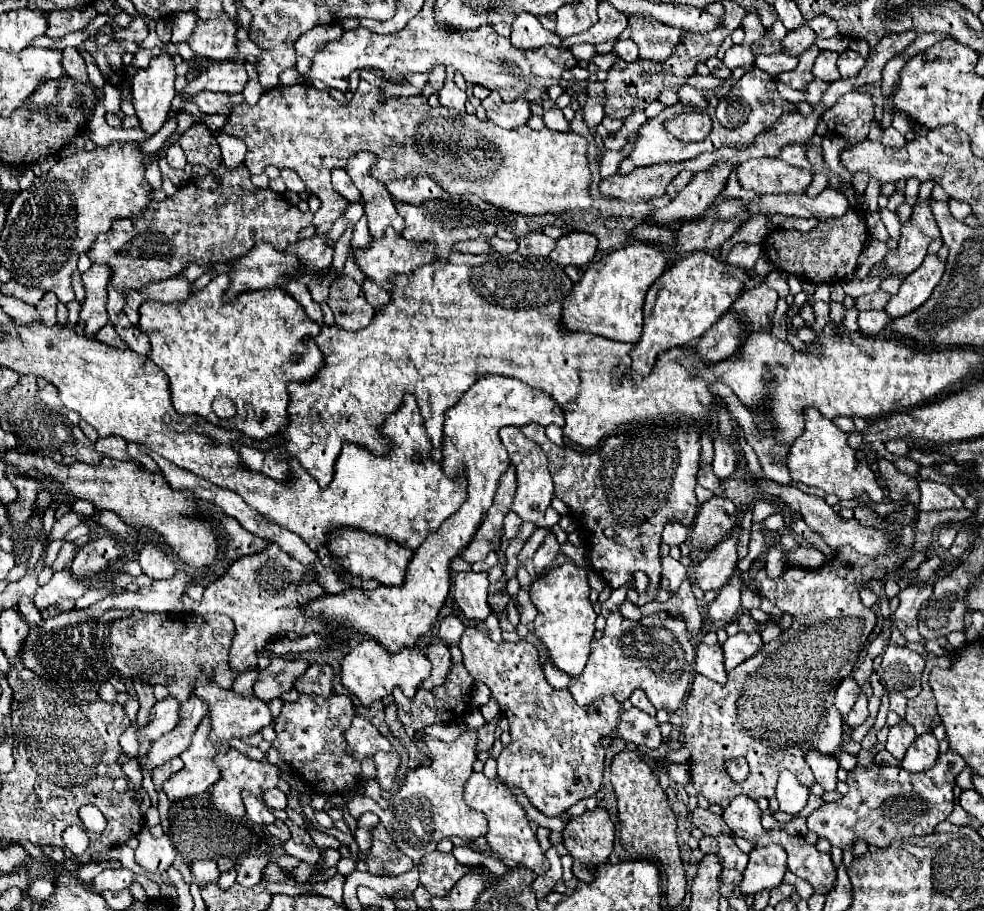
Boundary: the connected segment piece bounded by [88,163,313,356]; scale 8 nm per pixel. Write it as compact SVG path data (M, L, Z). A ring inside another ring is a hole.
M223 163L219 168L224 168L224 174L215 174L217 173L215 170L210 170L204 178L193 179L192 186L180 186L174 196L170 196L162 202L152 202L144 212L134 214L130 218L114 220L110 232L100 234L98 240L94 242L94 250L90 250L90 254L88 254L94 262L112 266L114 276L108 286L108 314L110 314L110 320L120 320L120 322L112 322L114 330L128 344L128 348L132 348L138 354L148 356L150 348L148 348L146 336L140 332L138 325L130 324L126 314L122 312L128 290L136 290L150 282L160 282L170 276L176 276L192 262L196 262L198 266L210 266L214 262L228 262L230 258L238 258L238 256L246 254L256 242L268 242L276 250L286 250L290 244L298 242L300 230L312 223L312 212L300 212L298 208L296 208L296 212L290 212L292 206L284 196L276 194L269 187L258 190L251 182L251 173L244 163L232 170L229 170Z

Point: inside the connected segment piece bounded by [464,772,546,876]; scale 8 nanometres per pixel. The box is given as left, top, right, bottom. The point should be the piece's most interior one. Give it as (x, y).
(509, 833)

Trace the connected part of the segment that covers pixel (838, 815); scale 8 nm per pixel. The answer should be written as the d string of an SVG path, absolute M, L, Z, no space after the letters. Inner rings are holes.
M948 750L940 754L936 766L926 772L912 774L902 766L856 766L848 774L848 794L836 802L828 802L808 816L808 828L818 836L826 836L832 846L852 846L856 838L864 838L878 848L890 846L896 838L928 836L940 822L948 818L954 808L954 780L966 768L962 756Z

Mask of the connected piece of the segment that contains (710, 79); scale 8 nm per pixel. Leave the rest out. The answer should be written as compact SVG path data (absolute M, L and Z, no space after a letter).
M692 74L692 78L688 78L688 82L686 82L688 86L692 86L692 88L698 88L698 90L716 90L716 88L720 88L724 82L722 80L718 80L716 76L700 76L700 74Z

